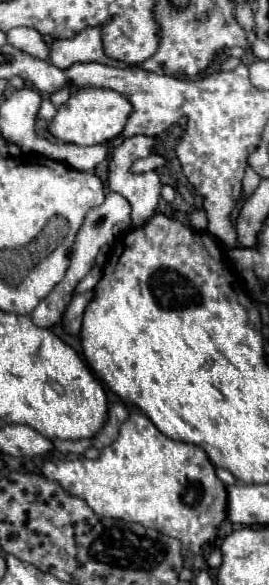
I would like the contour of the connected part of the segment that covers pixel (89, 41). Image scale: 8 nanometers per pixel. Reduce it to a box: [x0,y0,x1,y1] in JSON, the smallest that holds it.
[49,28,105,68]

